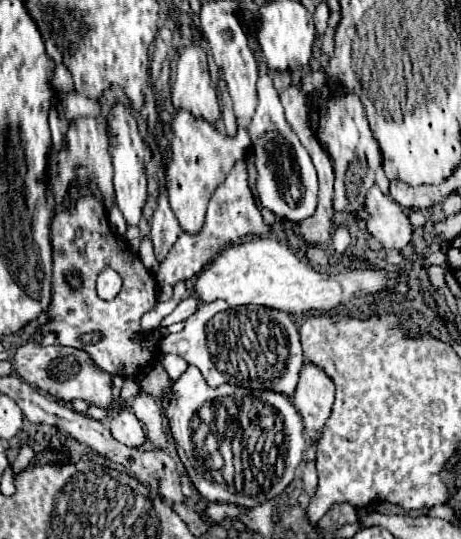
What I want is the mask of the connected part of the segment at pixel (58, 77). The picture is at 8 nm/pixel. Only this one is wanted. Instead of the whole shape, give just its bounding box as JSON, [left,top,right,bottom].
[53,64,73,98]

